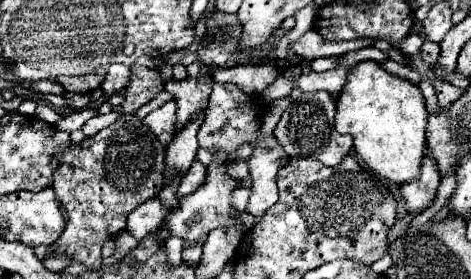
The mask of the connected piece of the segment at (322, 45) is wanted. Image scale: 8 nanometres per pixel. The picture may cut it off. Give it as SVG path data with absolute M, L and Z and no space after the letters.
M311 30L303 34L303 38L299 38L299 42L295 42L295 46L291 48L295 50L295 54L303 56L303 60L315 60L323 56L343 56L351 50L369 48L373 46L373 42L375 42L373 38L357 38L349 42L327 42L325 38L321 38L317 30Z

